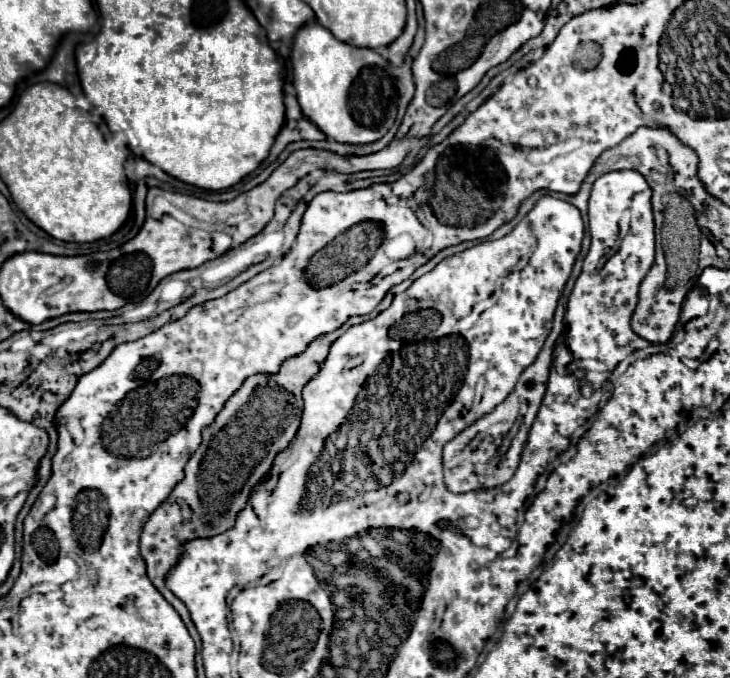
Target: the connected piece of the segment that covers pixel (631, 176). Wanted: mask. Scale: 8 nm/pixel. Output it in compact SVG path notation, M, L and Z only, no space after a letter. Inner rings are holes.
M617 170L595 180L589 196L591 248L565 312L565 342L575 358L595 358L607 368L615 368L625 356L643 346L645 340L631 330L631 317L637 306L639 284L655 260L654 229L651 186L639 172ZM605 300L617 304L619 312L605 314Z

